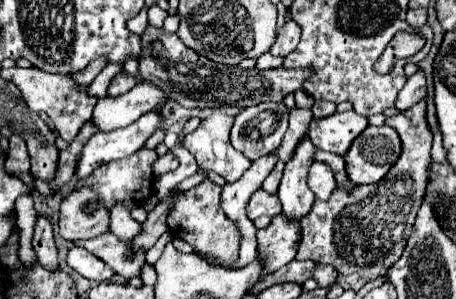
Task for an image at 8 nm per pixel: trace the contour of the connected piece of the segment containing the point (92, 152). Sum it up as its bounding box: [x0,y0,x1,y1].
[77,112,165,178]

